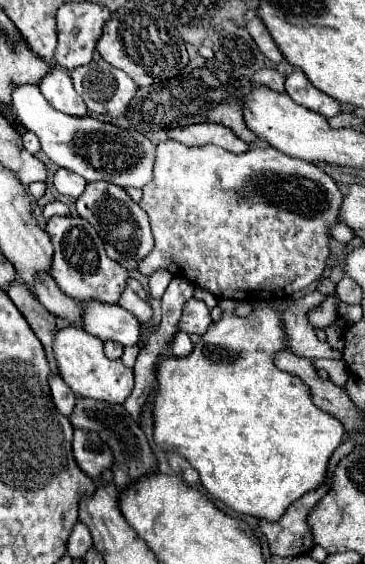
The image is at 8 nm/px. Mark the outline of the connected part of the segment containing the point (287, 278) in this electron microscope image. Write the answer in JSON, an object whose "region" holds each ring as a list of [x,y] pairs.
{"region":[[[176,140],[160,142],[156,148],[156,164],[154,164],[154,180],[150,186],[144,186],[144,196],[140,200],[140,206],[148,212],[154,232],[154,250],[140,262],[138,272],[150,276],[158,268],[166,268],[174,272],[174,276],[182,276],[184,280],[198,284],[204,290],[210,290],[216,298],[230,298],[240,302],[262,302],[262,300],[274,300],[274,298],[288,298],[294,292],[306,288],[314,280],[320,278],[326,260],[330,256],[330,228],[338,224],[338,212],[342,206],[344,192],[342,188],[316,164],[290,158],[288,154],[276,150],[274,146],[252,146],[242,154],[232,154],[218,146],[202,146],[202,148],[188,148]]]}

